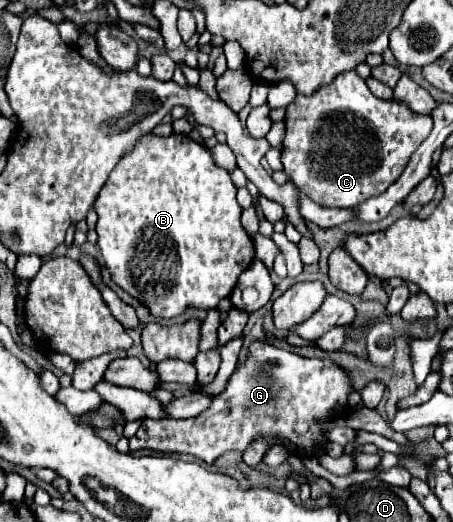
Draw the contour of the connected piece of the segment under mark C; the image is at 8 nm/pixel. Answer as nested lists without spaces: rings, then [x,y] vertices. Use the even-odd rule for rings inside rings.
[[[344,71],[328,85],[320,85],[312,95],[298,95],[286,107],[286,137],[282,143],[282,165],[294,185],[322,207],[354,207],[384,193],[406,167],[418,145],[430,135],[432,117],[414,113],[406,103],[384,101],[370,93],[356,71]]]

